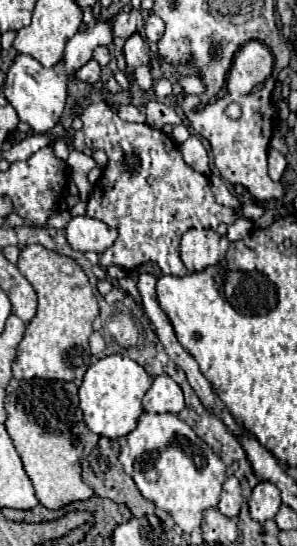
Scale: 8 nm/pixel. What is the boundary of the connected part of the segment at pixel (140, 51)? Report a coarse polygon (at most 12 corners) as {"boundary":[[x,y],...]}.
{"boundary":[[138,33],[126,39],[128,71],[150,63],[148,45]]}

